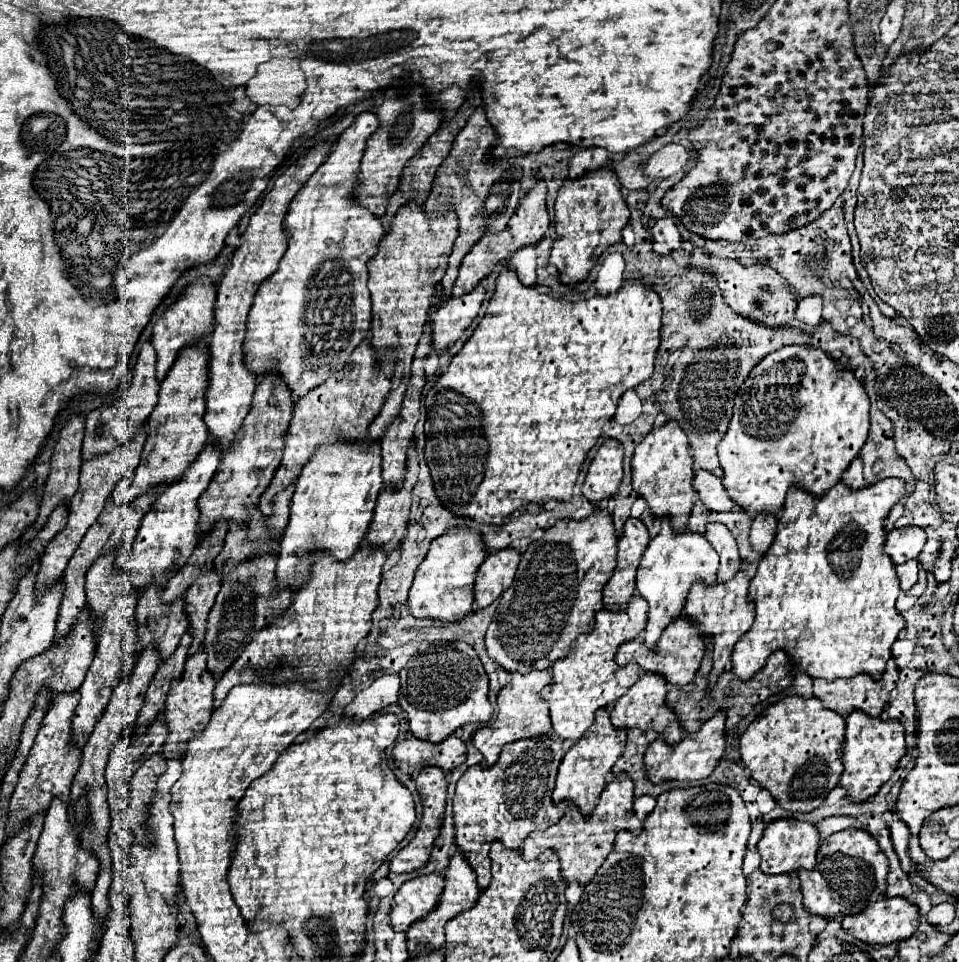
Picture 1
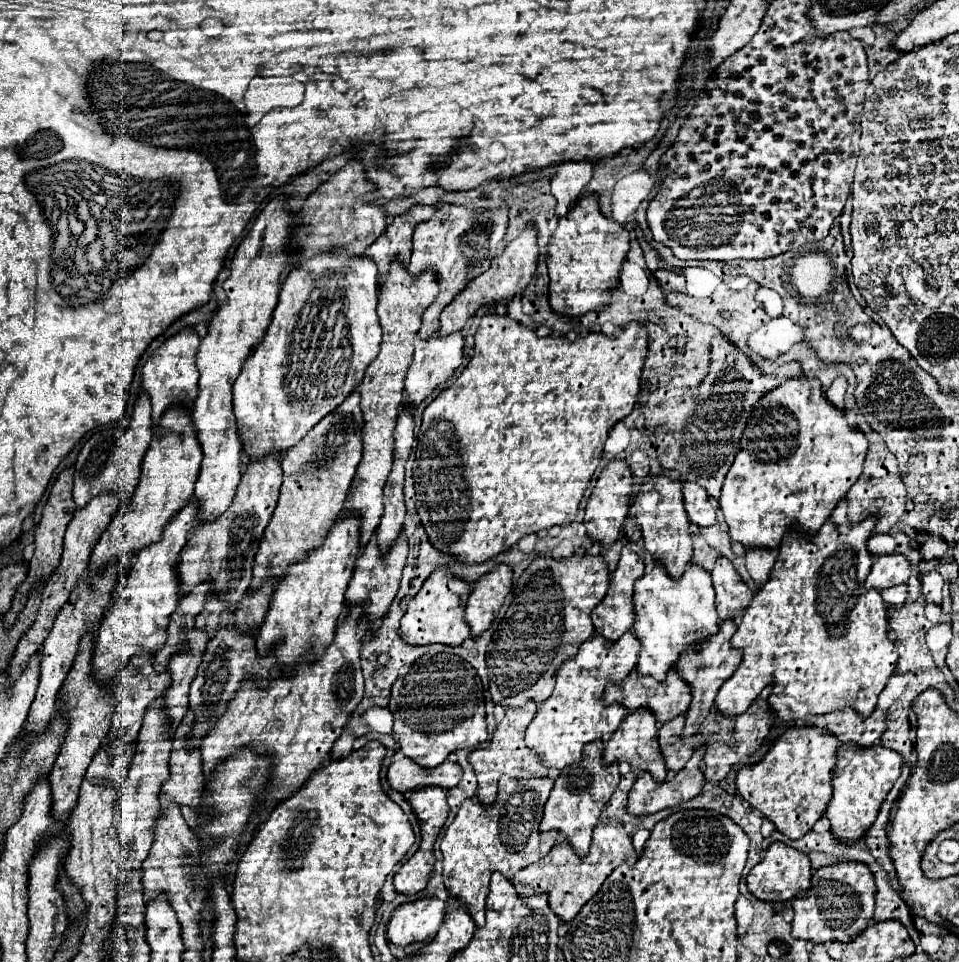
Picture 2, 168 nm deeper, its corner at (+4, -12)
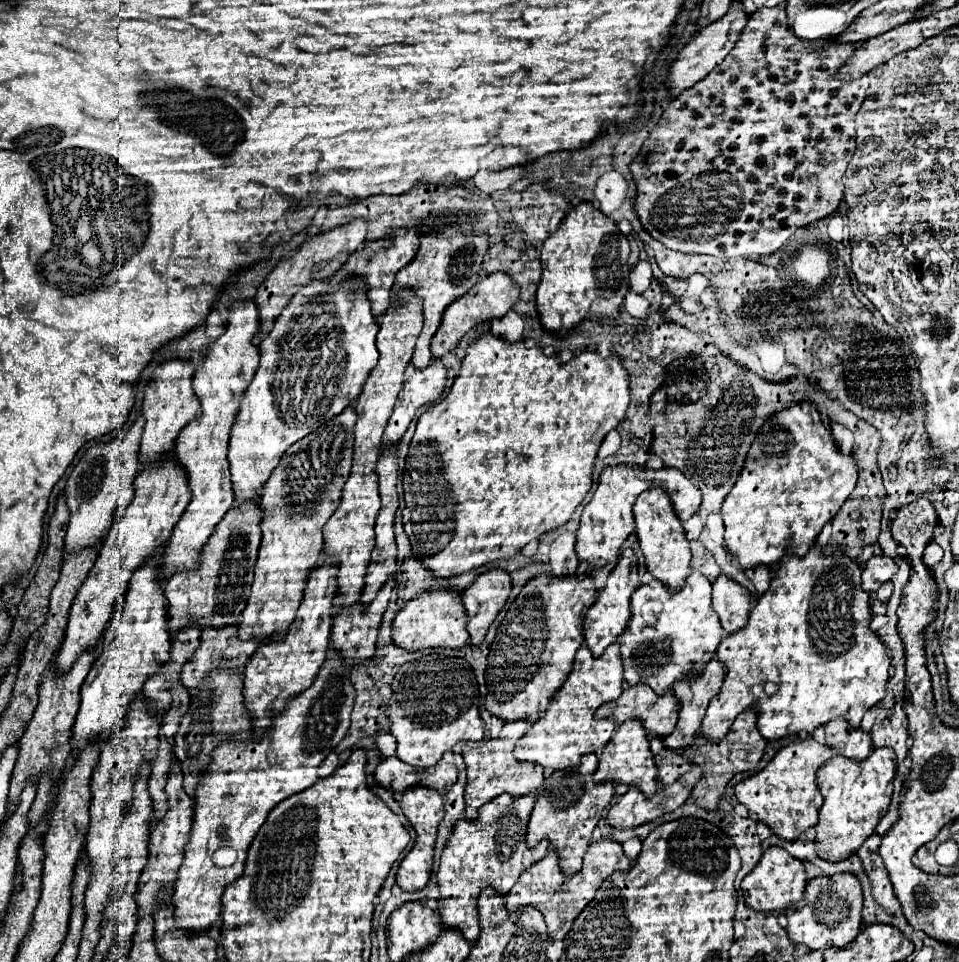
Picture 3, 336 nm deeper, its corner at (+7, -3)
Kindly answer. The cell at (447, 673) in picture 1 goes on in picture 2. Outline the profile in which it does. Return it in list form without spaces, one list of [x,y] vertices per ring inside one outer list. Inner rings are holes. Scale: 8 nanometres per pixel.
[[[440,653],[438,659],[436,657],[432,657],[430,661],[424,659],[424,665],[418,671],[410,671],[408,675],[400,677],[392,685],[388,709],[394,715],[394,733],[398,735],[400,751],[424,769],[438,767],[440,763],[446,761],[446,757],[450,753],[454,753],[458,749],[480,747],[488,741],[482,681],[476,675],[476,669],[458,655]]]

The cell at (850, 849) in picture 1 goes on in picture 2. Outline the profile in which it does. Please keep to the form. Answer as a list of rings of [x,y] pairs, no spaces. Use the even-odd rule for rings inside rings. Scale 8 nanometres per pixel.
[[[840,863],[812,873],[812,887],[792,901],[792,937],[812,943],[850,943],[872,921],[874,915],[874,877],[862,863]]]

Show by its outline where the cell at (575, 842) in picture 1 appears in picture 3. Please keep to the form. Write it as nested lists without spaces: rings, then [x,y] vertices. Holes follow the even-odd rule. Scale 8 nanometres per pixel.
[[[601,838],[599,842],[591,842],[587,848],[587,854],[583,858],[583,868],[571,876],[563,874],[563,870],[559,866],[557,850],[549,848],[547,856],[541,862],[537,862],[535,866],[531,866],[529,870],[525,870],[519,876],[519,880],[511,888],[511,894],[505,896],[505,906],[509,912],[515,912],[517,908],[521,908],[525,904],[533,904],[535,908],[539,908],[543,912],[549,936],[551,938],[565,938],[565,934],[573,926],[573,920],[593,900],[601,882],[607,876],[611,876],[615,870],[629,870],[629,868],[631,868],[631,860],[625,856],[621,844],[613,842],[609,838]]]

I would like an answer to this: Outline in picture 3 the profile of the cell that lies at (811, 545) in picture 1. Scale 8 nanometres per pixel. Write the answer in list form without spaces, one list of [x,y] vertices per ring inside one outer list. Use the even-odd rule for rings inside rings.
[[[813,544],[805,556],[785,554],[779,560],[771,586],[757,598],[747,624],[735,634],[729,634],[715,652],[717,658],[725,662],[727,676],[721,692],[709,702],[701,734],[709,740],[721,740],[729,732],[735,714],[749,706],[755,706],[759,714],[759,732],[767,740],[777,740],[803,730],[811,734],[819,724],[827,724],[837,716],[849,720],[851,726],[861,724],[863,714],[883,700],[885,684],[889,680],[887,668],[891,664],[887,646],[869,628],[873,614],[869,594],[861,588],[861,572],[861,564],[849,558],[843,548],[825,554],[817,544]]]

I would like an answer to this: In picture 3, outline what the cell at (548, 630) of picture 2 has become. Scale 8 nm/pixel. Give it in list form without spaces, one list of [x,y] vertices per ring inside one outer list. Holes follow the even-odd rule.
[[[539,574],[539,576],[531,578],[531,580],[521,588],[519,596],[511,602],[511,606],[507,608],[503,620],[499,622],[499,626],[497,626],[497,636],[495,636],[493,644],[489,646],[491,652],[489,652],[489,658],[487,658],[487,662],[489,662],[487,666],[489,666],[489,668],[487,668],[487,698],[485,698],[485,708],[487,708],[491,714],[495,714],[495,716],[499,716],[499,718],[503,718],[503,720],[521,720],[521,718],[539,720],[539,718],[543,718],[551,696],[563,686],[567,674],[571,672],[575,652],[577,652],[577,648],[583,644],[583,618],[585,618],[587,610],[591,608],[591,604],[595,602],[595,598],[597,598],[597,588],[595,588],[593,576],[583,576],[583,578],[579,578],[577,574],[575,574],[575,576],[549,576],[549,574]]]

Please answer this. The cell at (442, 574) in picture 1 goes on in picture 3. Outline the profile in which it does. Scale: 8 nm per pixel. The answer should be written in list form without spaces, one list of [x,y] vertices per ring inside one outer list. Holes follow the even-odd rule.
[[[427,590],[407,606],[403,606],[395,620],[393,620],[393,640],[397,646],[407,650],[421,650],[433,646],[447,646],[447,648],[461,648],[469,642],[467,634],[467,614],[463,610],[461,592],[459,590]]]

